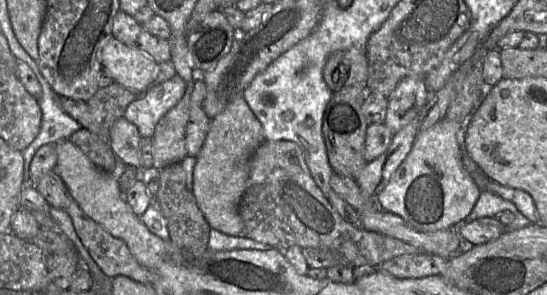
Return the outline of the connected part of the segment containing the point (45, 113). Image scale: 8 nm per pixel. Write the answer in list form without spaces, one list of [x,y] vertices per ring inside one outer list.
[[[41,86],[39,105],[42,112],[39,133],[23,151],[24,185],[29,180],[29,166],[37,150],[46,144],[69,138],[81,128],[80,124],[61,107],[60,96],[50,86]]]

